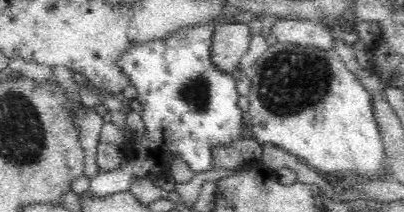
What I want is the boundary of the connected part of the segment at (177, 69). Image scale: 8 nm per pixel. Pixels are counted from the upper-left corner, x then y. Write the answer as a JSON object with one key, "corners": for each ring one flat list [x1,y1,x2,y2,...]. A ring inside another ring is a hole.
{"corners":[[217,24,181,28,169,34,165,40,149,40,144,44,134,45,124,56,117,60,117,65,125,76,129,77,131,85,137,90,136,98,142,106,145,132,135,136,133,142,122,144,122,154,125,162,112,171,99,170,95,178,90,179,88,194,91,196,111,196,117,192,129,190,131,181,138,178,149,178,152,182,159,176,170,174,170,160,181,157,191,167,193,173,205,172,211,169,210,146,227,144,240,138,250,136,247,132,246,114,239,107,239,94,235,87,233,75,221,72,211,60,212,36]]}

